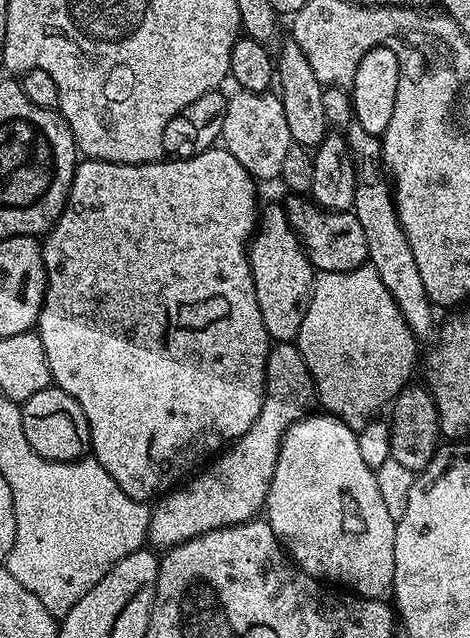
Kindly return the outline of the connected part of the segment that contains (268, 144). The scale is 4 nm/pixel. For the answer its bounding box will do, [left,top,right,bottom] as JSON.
[221,89,292,181]

